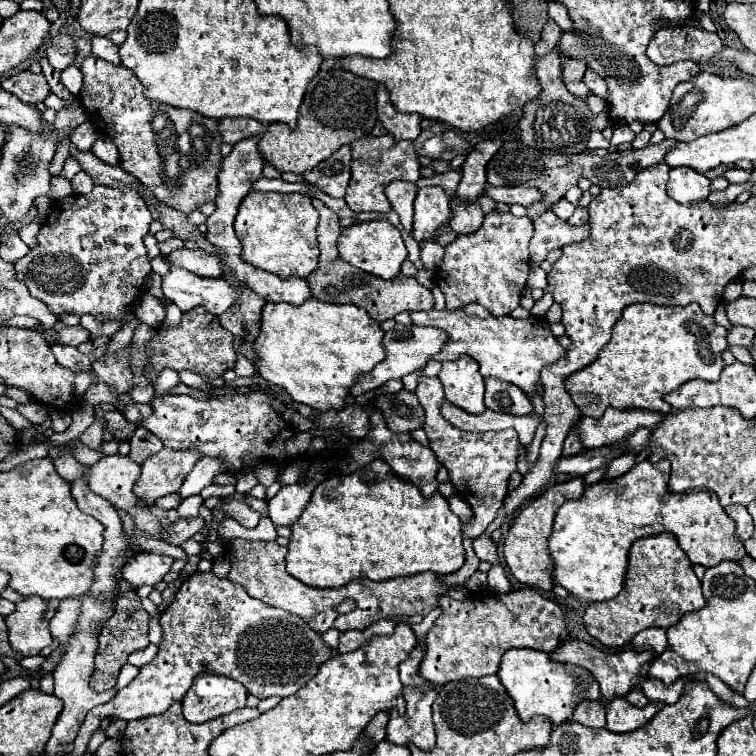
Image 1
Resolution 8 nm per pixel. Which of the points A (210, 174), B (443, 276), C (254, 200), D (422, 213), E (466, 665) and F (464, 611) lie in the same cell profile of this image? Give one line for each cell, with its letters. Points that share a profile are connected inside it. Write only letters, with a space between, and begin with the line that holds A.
A
B
C
D
E F

